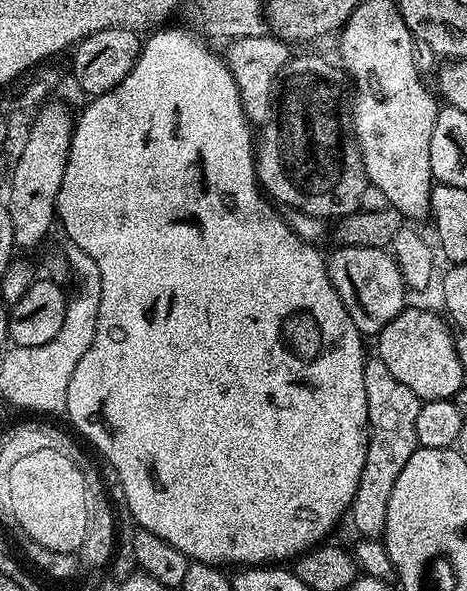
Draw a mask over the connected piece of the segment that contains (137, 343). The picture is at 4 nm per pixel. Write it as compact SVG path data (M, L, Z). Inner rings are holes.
M159 28L159 29L156 29L156 30L155 30L155 31L154 31L154 32L151 32L151 33L148 33L148 34L147 34L147 35L146 35L146 37L147 37L147 36L148 36L148 38L145 38L145 41L144 41L144 42L143 42L143 43L142 43L142 46L141 46L141 49L140 49L140 52L139 52L139 59L138 59L138 60L137 60L137 61L136 61L136 62L135 62L135 63L134 63L134 64L133 64L133 68L132 68L132 69L131 69L131 71L130 71L130 72L129 72L129 76L125 76L125 80L121 80L121 84L117 84L117 88L113 88L113 89L112 89L112 90L110 90L110 91L109 91L109 92L105 92L105 93L104 93L104 94L96 94L96 95L94 95L94 97L92 97L92 98L91 98L91 99L90 99L90 101L88 101L88 102L91 102L91 103L89 103L89 104L88 104L88 106L87 106L87 107L85 107L85 108L84 108L84 110L83 110L83 115L81 115L81 116L80 116L80 118L79 118L79 115L78 115L78 117L76 117L76 118L75 118L75 119L74 119L74 122L73 122L73 129L72 129L72 131L71 131L71 151L70 151L70 152L69 152L69 160L68 160L68 161L67 161L67 167L66 167L66 168L65 168L65 180L61 180L61 192L57 192L57 204L56 204L56 205L55 205L55 213L56 213L56 215L57 215L57 218L58 218L58 221L59 221L59 222L60 222L60 223L61 223L61 226L62 226L62 222L63 222L63 230L64 230L64 232L65 232L65 233L67 233L67 235L66 235L66 237L67 237L67 238L68 238L68 239L69 239L69 241L70 241L70 242L72 242L72 243L73 243L73 244L77 244L77 248L81 248L81 249L82 249L82 250L84 250L84 251L85 251L85 252L89 252L89 256L93 256L93 261L95 261L95 263L96 263L96 264L97 264L97 268L98 268L98 269L99 269L99 271L100 271L100 272L101 272L101 308L100 308L100 309L99 309L99 315L98 315L98 316L97 316L97 336L96 336L96 337L95 337L95 339L94 339L94 340L93 340L93 344L89 344L89 352L85 352L85 356L81 356L81 361L80 361L80 362L78 362L78 364L77 364L77 369L76 369L76 370L74 370L74 372L73 372L73 380L69 380L69 392L68 392L68 393L67 393L67 409L66 409L66 411L65 411L65 414L66 414L66 417L67 417L67 416L69 416L69 417L71 417L71 422L72 422L72 424L73 424L73 425L75 425L75 426L76 426L76 428L77 428L77 429L79 429L79 430L80 430L80 432L81 432L81 433L83 433L83 434L84 434L84 436L85 436L85 437L87 437L87 438L88 438L88 440L89 440L89 441L91 441L91 442L92 442L92 444L93 444L93 445L95 445L95 446L96 446L96 448L97 448L97 449L99 449L99 450L100 450L100 452L101 452L101 453L103 453L103 454L104 454L104 456L105 456L105 457L107 457L107 462L108 462L108 464L109 464L109 465L111 465L111 466L112 466L112 468L113 468L113 469L115 469L115 470L116 470L116 472L117 472L117 473L119 473L119 482L120 482L120 484L121 484L121 485L123 485L123 498L124 498L124 500L125 500L125 501L127 501L127 510L128 510L128 512L129 512L129 513L131 513L131 514L132 514L132 516L133 516L133 517L135 517L135 522L136 522L136 523L135 523L135 524L134 524L134 525L135 525L135 526L136 526L136 527L138 527L138 529L140 529L140 530L148 530L148 531L149 531L149 532L153 532L153 536L161 536L161 540L165 540L165 541L166 541L166 542L168 542L168 543L169 543L169 544L173 544L173 548L177 548L177 549L178 549L178 550L180 550L180 551L181 551L181 552L185 552L185 556L186 556L186 557L187 557L187 558L189 558L189 559L191 559L191 561L192 561L192 562L204 562L204 563L205 563L205 564L209 564L209 565L210 565L210 566L218 566L218 567L220 567L220 568L223 568L223 567L227 567L227 568L250 568L250 567L253 567L253 566L265 566L265 565L268 565L268 564L283 564L283 563L286 563L286 561L285 561L285 560L286 560L286 558L288 558L288 560L294 560L294 559L296 559L296 558L298 558L298 557L300 557L300 556L302 556L302 555L304 555L304 554L306 554L306 553L308 553L308 552L310 552L310 551L312 551L312 550L314 550L314 549L315 549L315 547L316 547L316 546L318 546L318 545L320 545L320 544L323 544L323 543L326 543L326 542L327 542L327 541L328 541L328 538L327 538L327 533L329 533L329 532L330 532L330 530L331 530L331 529L333 529L333 528L334 528L334 526L335 526L335 525L337 525L337 524L338 524L338 522L339 522L339 521L341 521L341 520L342 520L342 518L343 518L343 521L344 521L344 518L345 518L345 515L346 515L346 514L347 514L347 513L348 513L348 511L350 511L350 508L351 508L351 501L352 501L352 500L353 500L353 496L354 496L354 495L355 495L355 493L356 493L356 492L357 492L357 484L358 484L358 483L359 483L359 477L360 477L360 476L361 476L361 468L362 468L362 467L363 467L363 465L364 465L364 464L365 464L365 456L366 456L366 455L367 455L367 436L368 436L368 433L369 433L369 427L368 427L368 425L367 425L367 401L366 401L366 400L365 400L365 372L364 372L364 371L363 371L363 364L364 364L364 361L365 361L365 353L364 353L364 354L363 354L363 342L365 342L365 338L364 338L364 335L362 335L362 334L360 334L360 333L359 333L359 329L358 329L358 328L357 328L357 324L353 324L353 320L349 320L349 312L345 312L345 304L341 304L341 296L337 296L337 288L333 288L333 284L332 284L332 283L331 283L331 281L330 281L330 280L329 280L329 276L328 276L328 275L327 275L327 260L326 260L326 257L324 257L324 255L323 255L323 254L322 254L322 253L321 253L321 254L320 254L320 255L319 255L319 250L318 250L318 249L320 249L320 247L319 247L319 246L318 246L318 245L315 245L315 244L312 244L312 243L309 243L309 242L307 242L307 241L306 241L306 240L304 240L304 239L302 239L302 238L301 238L301 237L300 237L300 236L297 236L297 234L296 234L296 232L293 232L293 229L292 229L292 228L289 228L289 226L288 226L288 225L287 225L287 224L286 224L286 222L285 222L285 220L284 220L284 219L283 219L283 218L282 218L282 216L281 216L281 214L280 214L280 213L279 213L279 212L277 212L277 210L276 210L276 207L275 207L275 206L274 206L274 205L272 205L272 203L271 203L271 202L270 202L270 201L269 201L269 198L268 198L268 195L267 195L267 194L266 194L266 193L264 193L264 191L263 191L263 190L262 190L262 189L261 189L261 187L260 187L260 185L259 185L259 183L258 183L258 181L257 181L257 179L256 179L256 177L255 177L255 152L256 152L256 149L257 149L257 142L256 142L256 139L255 139L255 138L254 138L254 137L253 137L253 138L252 138L252 139L251 139L251 129L253 129L253 126L252 126L252 123L251 123L251 122L250 122L250 121L249 121L249 119L248 119L248 117L247 117L247 113L245 113L245 111L243 111L243 101L242 101L242 100L241 100L241 96L240 96L240 95L239 95L239 89L238 89L238 88L237 88L237 80L233 80L233 76L232 76L232 75L231 75L231 70L230 70L230 68L229 68L229 67L228 67L228 66L227 66L227 63L226 63L226 61L224 61L224 59L223 59L223 58L222 58L222 57L220 57L220 55L219 55L219 58L218 58L218 56L217 56L217 55L215 55L215 54L214 54L214 52L213 52L213 51L211 51L211 50L210 50L210 48L209 48L209 47L207 47L207 44L209 44L209 42L208 42L208 39L207 39L207 38L206 38L206 37L203 37L203 36L200 36L200 35L199 35L199 34L198 34L198 33L195 33L195 32L192 32L192 33L193 33L193 34L190 34L190 32L189 32L189 31L187 31L187 30L163 30L163 29L167 29L167 28Z

